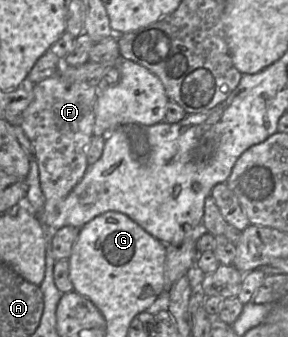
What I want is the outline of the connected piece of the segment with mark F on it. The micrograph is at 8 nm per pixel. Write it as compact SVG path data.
M58 74L32 85L33 99L22 114L21 127L33 146L38 163L46 212L55 212L55 207L81 181L89 167L87 148L94 135L99 89L85 83L68 82Z

